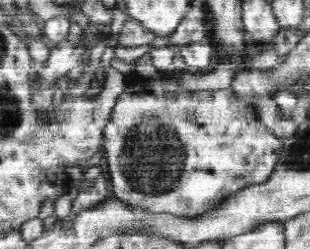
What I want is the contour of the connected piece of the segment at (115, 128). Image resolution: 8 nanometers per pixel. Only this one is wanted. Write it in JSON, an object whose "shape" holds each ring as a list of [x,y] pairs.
{"shape":[[[178,86],[176,92],[168,90],[168,96],[176,94],[176,98],[172,98],[172,100],[152,100],[150,96],[146,100],[122,100],[121,98],[124,98],[126,94],[121,94],[120,98],[114,103],[112,112],[110,112],[110,118],[103,134],[102,146],[108,154],[108,167],[110,169],[113,197],[119,199],[134,211],[141,209],[149,213],[166,213],[181,220],[198,220],[199,216],[220,208],[226,199],[229,199],[236,192],[242,191],[242,188],[250,184],[265,182],[274,171],[278,152],[282,148],[282,139],[276,136],[267,126],[264,126],[260,122],[258,115],[250,113],[246,107],[238,104],[238,101],[232,100],[230,92],[226,92],[226,90],[190,92]]]}

